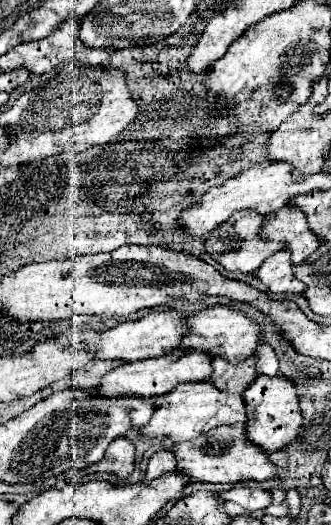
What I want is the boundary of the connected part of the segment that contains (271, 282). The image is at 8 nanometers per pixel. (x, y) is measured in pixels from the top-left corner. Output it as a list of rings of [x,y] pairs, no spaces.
[[[280,250],[272,254],[258,270],[258,278],[264,282],[264,286],[272,292],[290,292],[290,294],[302,294],[306,286],[294,276],[292,272],[292,260],[290,250]]]

